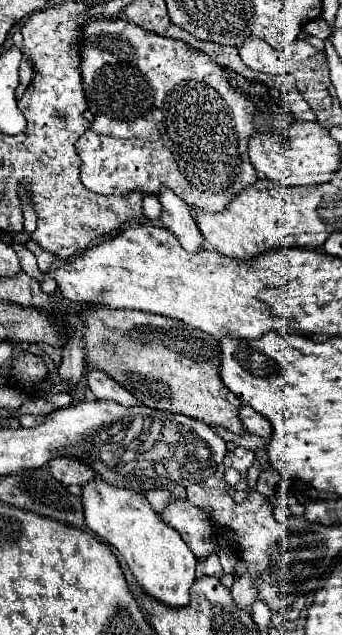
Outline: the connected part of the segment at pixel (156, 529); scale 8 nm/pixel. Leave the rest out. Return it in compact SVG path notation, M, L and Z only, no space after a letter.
M96 477L82 487L82 505L86 525L118 549L134 579L150 597L172 607L188 605L188 589L196 579L196 557L180 533L166 525L162 517L152 509L144 493L130 487L114 487L102 477Z

